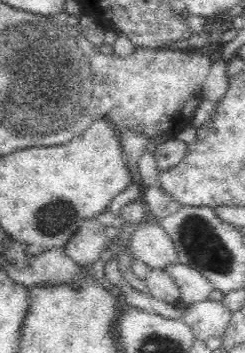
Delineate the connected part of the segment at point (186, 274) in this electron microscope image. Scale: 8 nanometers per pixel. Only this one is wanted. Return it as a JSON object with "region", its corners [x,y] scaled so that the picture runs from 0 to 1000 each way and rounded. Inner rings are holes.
{"region":[[[731,742],[690,748],[665,765],[731,813],[735,853],[747,867],[849,850],[865,827],[865,805],[845,785]]]}

